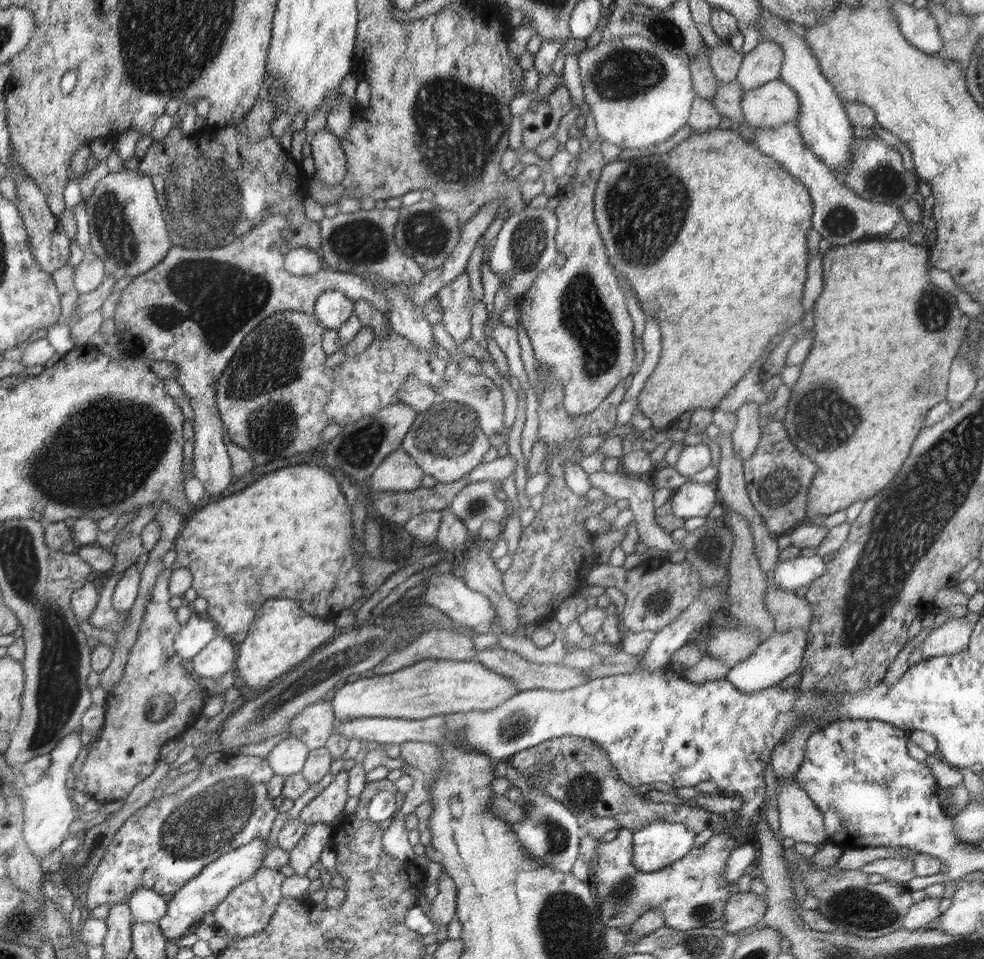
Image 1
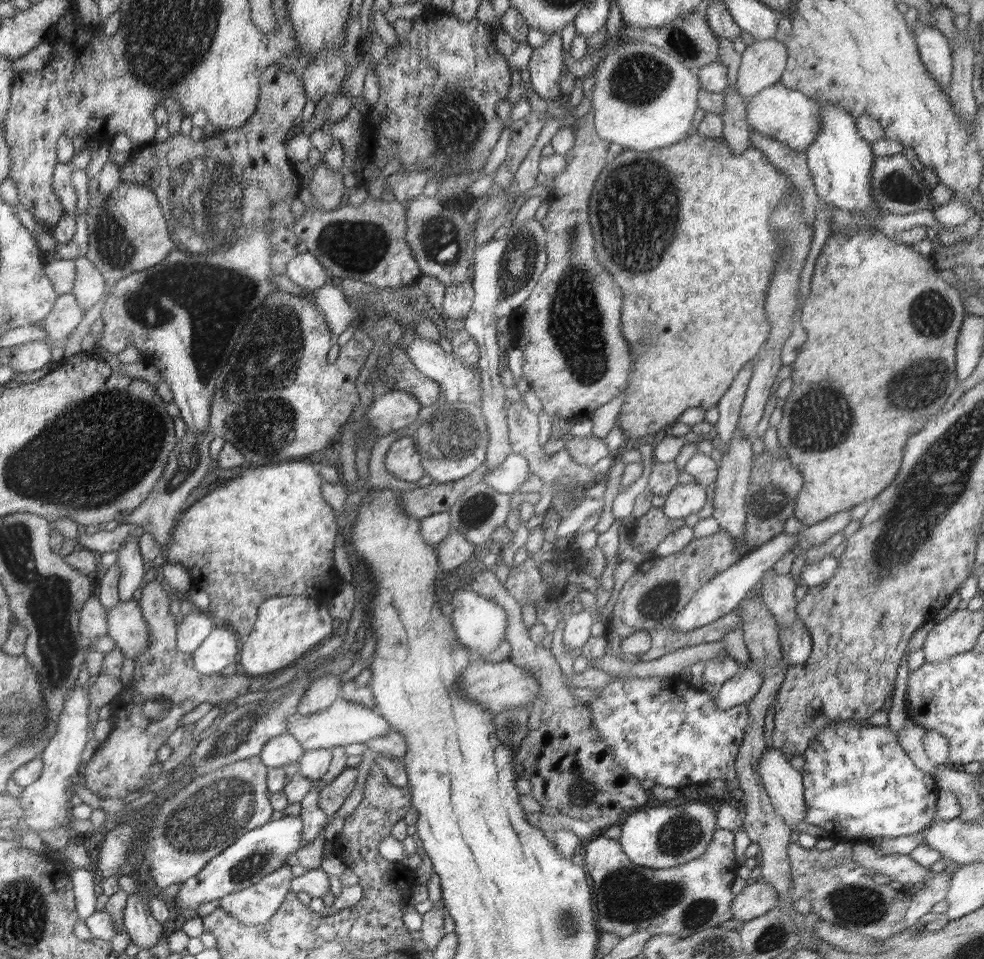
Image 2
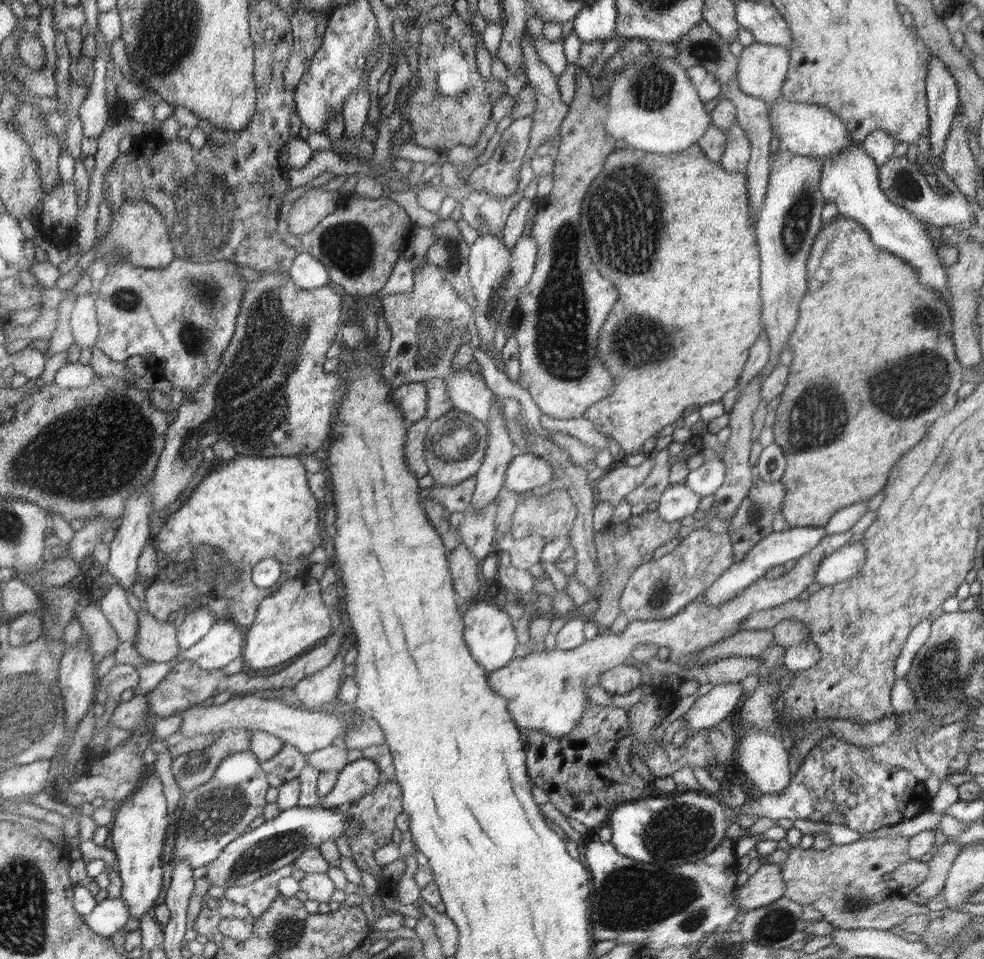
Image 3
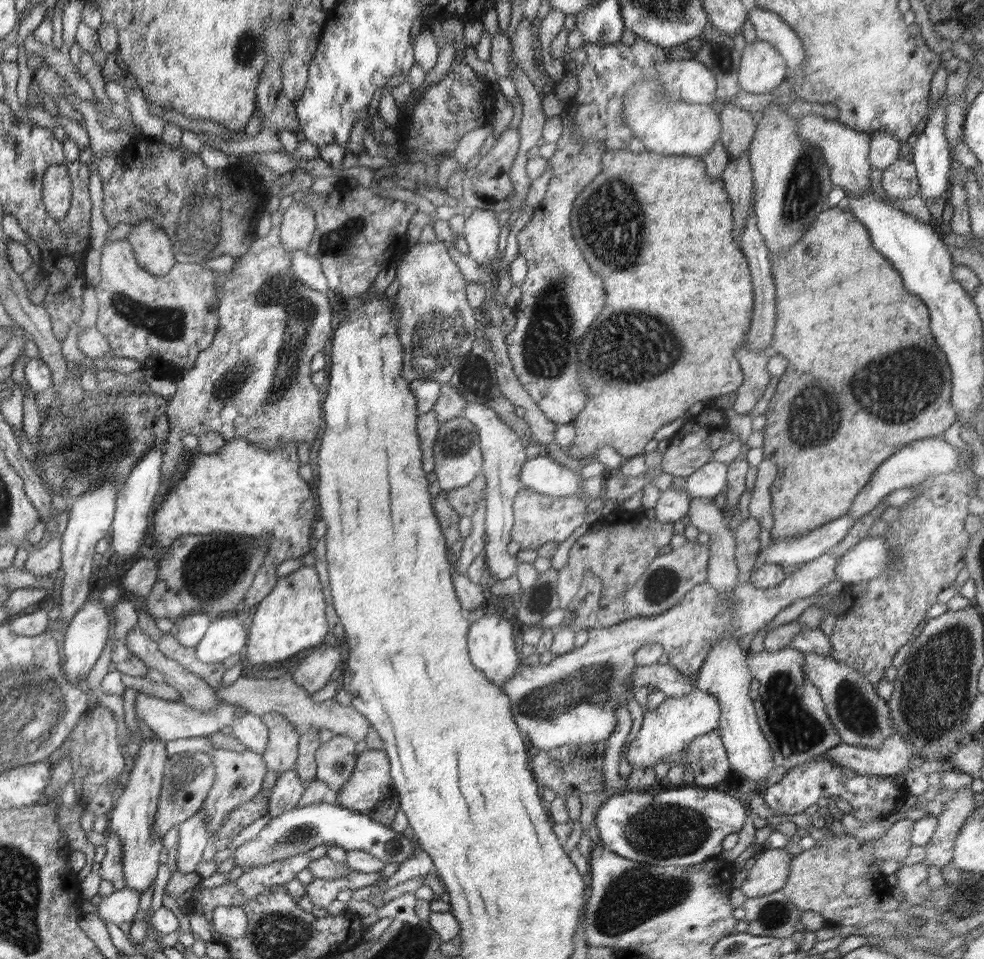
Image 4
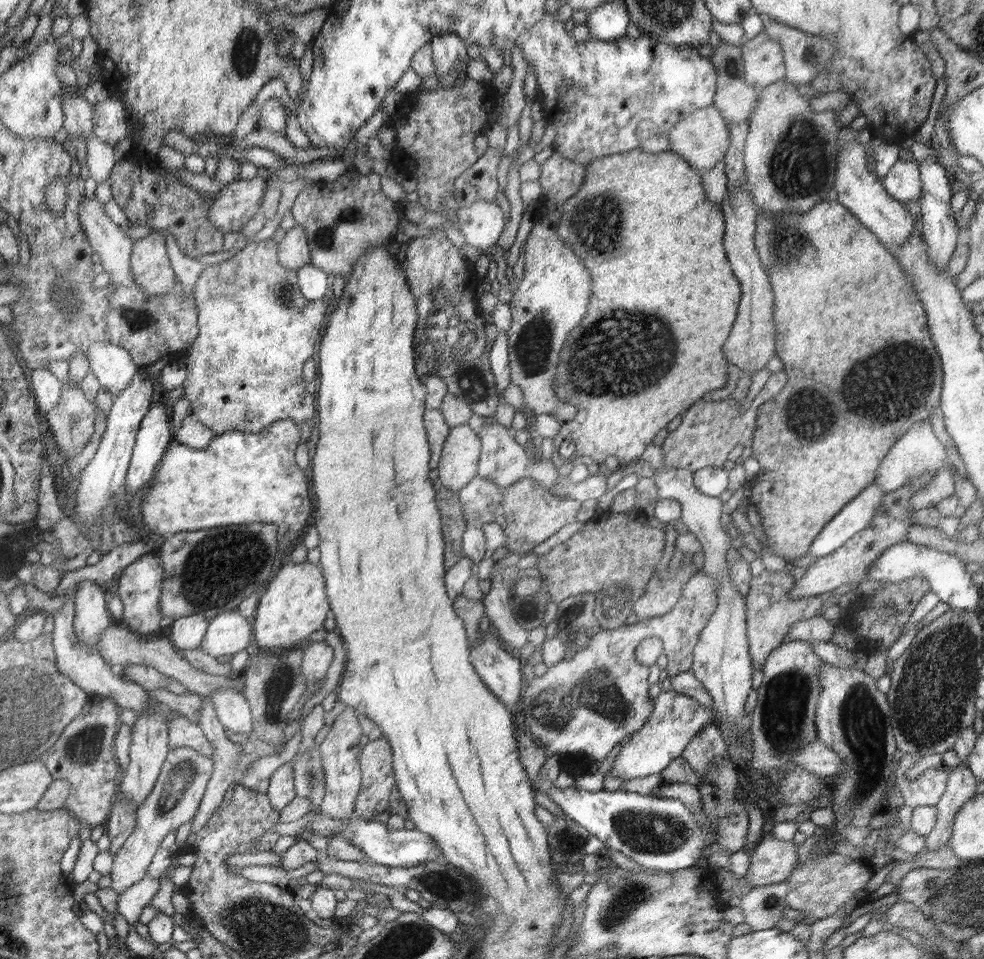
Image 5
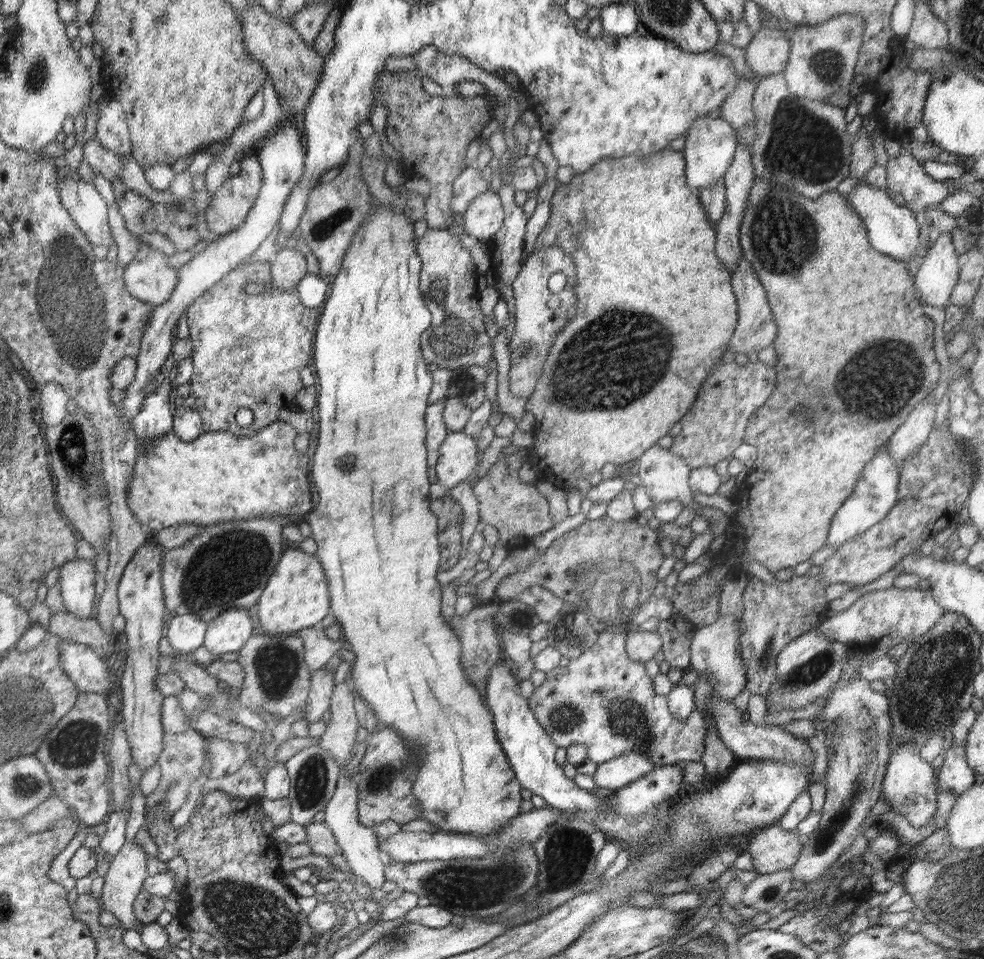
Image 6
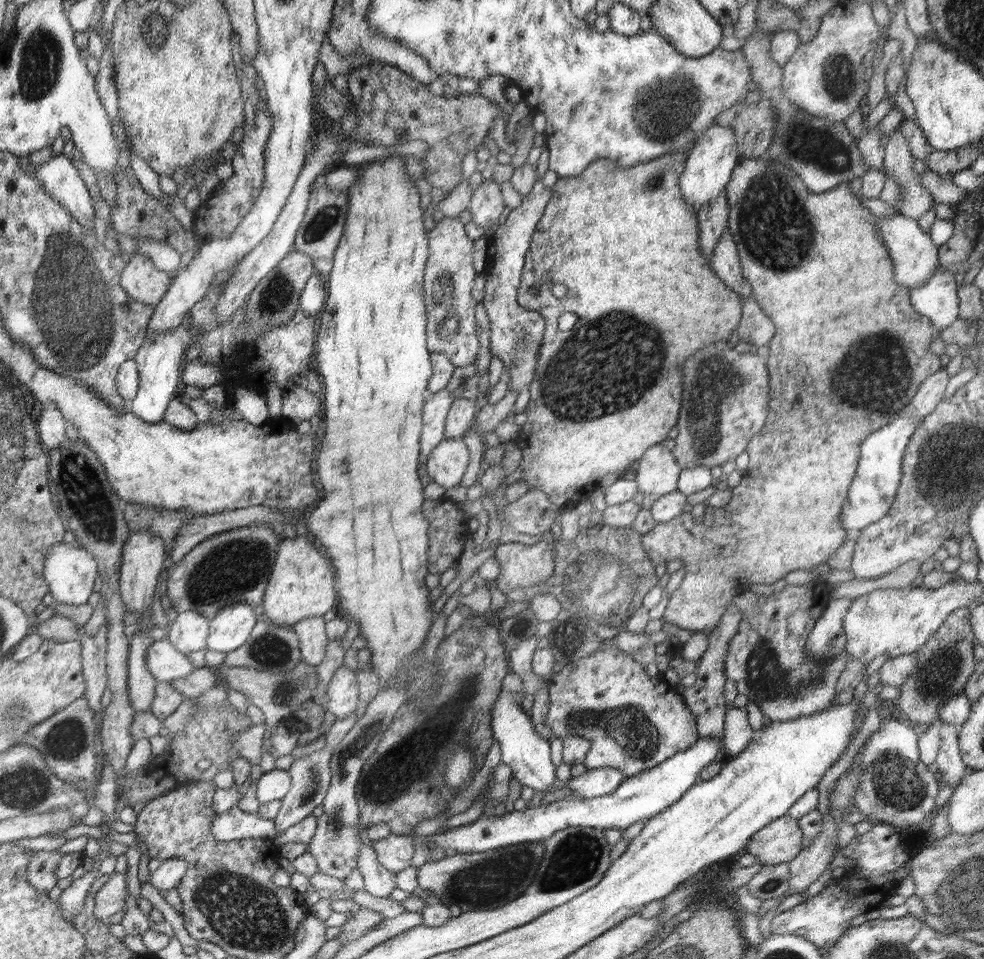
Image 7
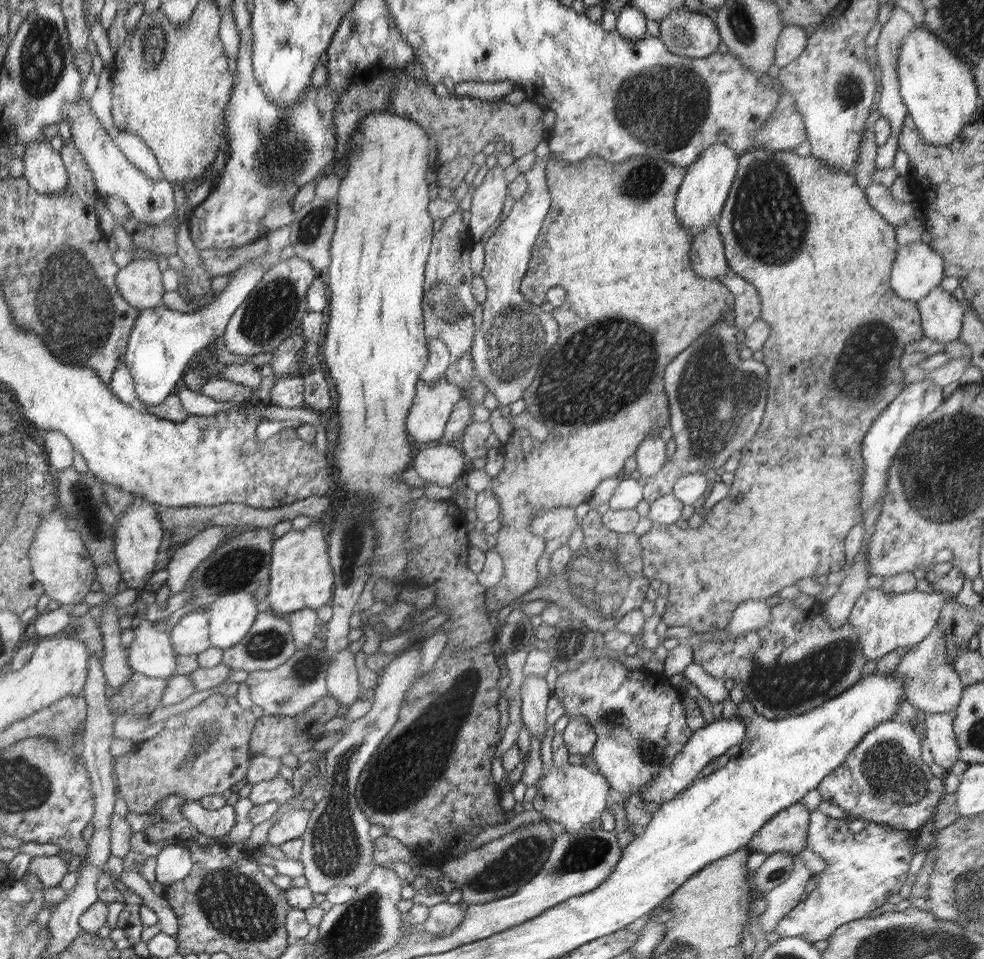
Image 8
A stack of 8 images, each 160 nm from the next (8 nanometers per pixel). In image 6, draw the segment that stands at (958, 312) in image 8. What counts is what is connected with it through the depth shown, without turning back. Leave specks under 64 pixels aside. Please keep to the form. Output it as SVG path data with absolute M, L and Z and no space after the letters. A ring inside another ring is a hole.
M951 232L942 233L923 256L913 280L918 299L928 306L949 306L953 287L958 282L960 255L956 252Z

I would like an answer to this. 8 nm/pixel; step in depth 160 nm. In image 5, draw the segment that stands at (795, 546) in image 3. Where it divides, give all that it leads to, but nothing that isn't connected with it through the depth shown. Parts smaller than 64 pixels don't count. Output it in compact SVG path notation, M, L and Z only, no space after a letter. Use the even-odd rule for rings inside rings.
M880 485L864 487L840 512L824 526L820 535L812 541L809 553L816 558L828 556L870 525L877 508L882 504L885 492Z

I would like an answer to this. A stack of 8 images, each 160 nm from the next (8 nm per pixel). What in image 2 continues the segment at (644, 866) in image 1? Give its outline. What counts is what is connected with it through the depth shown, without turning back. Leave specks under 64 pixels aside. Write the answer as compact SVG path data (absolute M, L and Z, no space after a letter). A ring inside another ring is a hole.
M699 801L677 806L659 804L629 814L621 826L618 841L632 862L647 869L664 870L704 854L717 828L716 812Z

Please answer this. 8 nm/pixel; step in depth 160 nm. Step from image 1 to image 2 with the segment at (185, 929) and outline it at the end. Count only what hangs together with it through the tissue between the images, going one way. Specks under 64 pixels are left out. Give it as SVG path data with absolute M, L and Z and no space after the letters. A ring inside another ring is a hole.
M286 815L243 834L234 845L212 858L201 873L181 884L177 896L172 899L176 910L181 910L179 920L196 912L201 904L220 900L228 897L228 894L256 885L278 867L286 865L287 858L301 847L302 829L303 822L299 816Z

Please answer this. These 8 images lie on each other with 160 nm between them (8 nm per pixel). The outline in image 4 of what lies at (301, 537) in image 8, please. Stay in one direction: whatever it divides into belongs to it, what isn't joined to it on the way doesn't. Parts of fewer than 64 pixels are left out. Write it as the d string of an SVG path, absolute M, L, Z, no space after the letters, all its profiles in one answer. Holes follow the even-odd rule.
M302 566L280 577L272 592L268 592L268 596L248 616L251 637L247 644L246 658L250 666L266 662L274 664L294 656L300 650L322 644L324 636L328 634L328 620L324 610L324 592L314 568Z

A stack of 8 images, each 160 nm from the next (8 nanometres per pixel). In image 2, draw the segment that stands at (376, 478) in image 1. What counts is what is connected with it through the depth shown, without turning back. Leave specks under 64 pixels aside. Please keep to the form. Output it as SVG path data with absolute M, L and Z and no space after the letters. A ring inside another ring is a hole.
M406 436L396 440L386 453L384 464L390 475L406 482L418 484L424 476L423 458L415 444L415 438Z

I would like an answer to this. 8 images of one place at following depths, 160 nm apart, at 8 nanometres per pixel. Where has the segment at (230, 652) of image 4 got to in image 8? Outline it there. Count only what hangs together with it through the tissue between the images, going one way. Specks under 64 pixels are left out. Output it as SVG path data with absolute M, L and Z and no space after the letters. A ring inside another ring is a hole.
M246 591L224 592L201 610L209 617L211 646L222 650L238 645L258 620L254 594Z

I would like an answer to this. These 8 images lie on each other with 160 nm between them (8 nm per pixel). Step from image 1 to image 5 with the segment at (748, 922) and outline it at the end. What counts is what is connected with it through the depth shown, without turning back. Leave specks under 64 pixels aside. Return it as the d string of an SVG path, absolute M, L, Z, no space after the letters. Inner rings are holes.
M766 832L754 848L745 878L749 889L786 881L798 863L798 845Z

